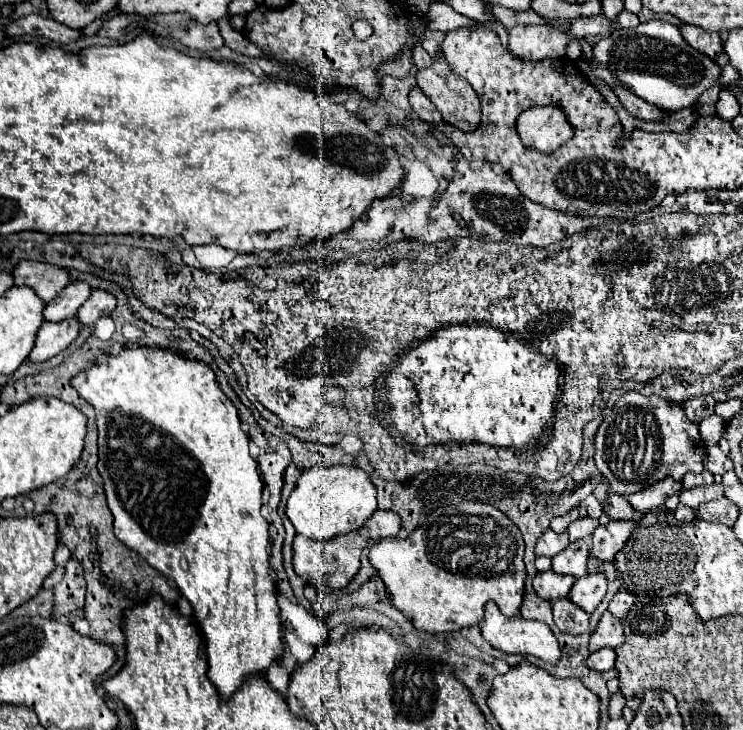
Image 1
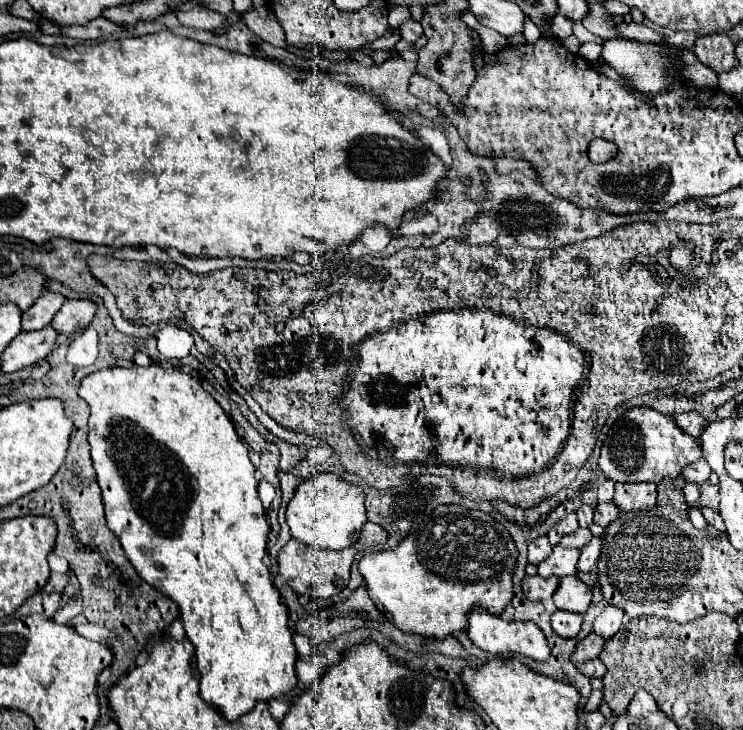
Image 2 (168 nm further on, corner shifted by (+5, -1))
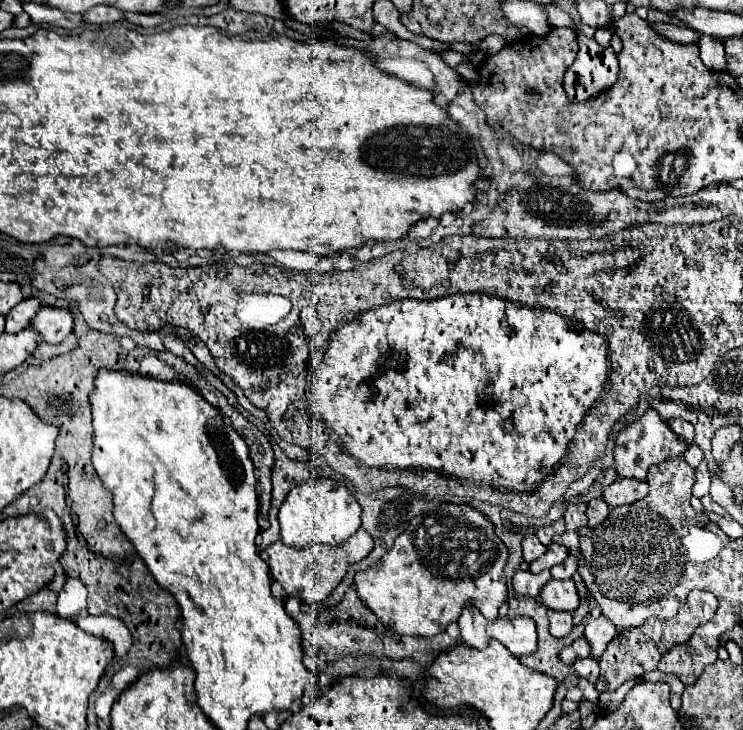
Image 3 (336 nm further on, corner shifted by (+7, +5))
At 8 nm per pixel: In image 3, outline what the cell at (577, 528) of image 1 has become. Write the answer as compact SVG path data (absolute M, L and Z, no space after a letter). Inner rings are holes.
M567 531L567 533L563 533L563 535L555 535L553 541L565 545L571 555L579 553L579 551L577 551L577 547L579 547L579 545L577 545L577 543L579 543L579 533L569 533L569 531Z

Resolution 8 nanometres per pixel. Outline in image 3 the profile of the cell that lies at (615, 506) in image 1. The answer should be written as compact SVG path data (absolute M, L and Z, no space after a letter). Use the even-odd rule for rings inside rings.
M593 499L593 501L587 503L587 511L585 513L587 513L587 525L595 527L595 525L599 525L599 521L603 521L607 517L609 507L601 499Z

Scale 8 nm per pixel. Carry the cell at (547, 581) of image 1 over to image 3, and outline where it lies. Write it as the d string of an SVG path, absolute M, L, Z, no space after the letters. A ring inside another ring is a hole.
M517 571L513 575L513 589L519 593L519 595L525 595L525 597L537 597L541 587L551 579L551 573L549 571L541 571L537 575L529 573L529 571Z

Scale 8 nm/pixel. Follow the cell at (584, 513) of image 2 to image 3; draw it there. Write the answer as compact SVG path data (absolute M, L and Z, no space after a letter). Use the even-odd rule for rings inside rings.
M569 507L569 509L565 511L567 531L577 531L577 529L585 527L585 525L587 525L585 519L587 519L587 517L585 517L585 513L583 513L579 507Z

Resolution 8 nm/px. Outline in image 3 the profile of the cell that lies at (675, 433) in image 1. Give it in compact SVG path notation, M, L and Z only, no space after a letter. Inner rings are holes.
M649 409L639 421L631 423L627 429L623 429L617 437L617 447L615 447L615 465L617 465L617 473L621 477L627 479L637 479L637 481L645 481L647 477L647 469L651 465L659 465L669 457L677 457L687 449L687 445L683 441L679 441L669 425L653 411Z

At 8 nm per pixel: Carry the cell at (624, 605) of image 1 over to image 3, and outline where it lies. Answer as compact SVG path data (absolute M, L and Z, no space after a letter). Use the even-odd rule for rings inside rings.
M603 615L593 617L587 621L583 635L589 641L591 647L591 657L599 661L599 657L603 655L607 643L615 637L615 625L611 625L611 621L607 621Z

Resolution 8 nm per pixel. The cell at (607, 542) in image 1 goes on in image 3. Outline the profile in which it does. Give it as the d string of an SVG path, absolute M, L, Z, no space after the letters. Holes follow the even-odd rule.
M569 555L563 563L551 567L551 577L553 579L571 579L575 571L577 571L577 555Z

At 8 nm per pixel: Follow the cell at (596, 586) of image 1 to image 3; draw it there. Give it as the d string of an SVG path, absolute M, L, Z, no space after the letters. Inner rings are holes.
M551 579L539 593L539 601L551 611L575 611L579 607L579 597L573 579Z

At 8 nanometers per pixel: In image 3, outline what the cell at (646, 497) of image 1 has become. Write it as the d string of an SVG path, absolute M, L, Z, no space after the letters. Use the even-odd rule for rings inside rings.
M615 479L609 487L603 491L603 501L611 507L633 503L647 497L647 483L643 481L627 481L627 479Z

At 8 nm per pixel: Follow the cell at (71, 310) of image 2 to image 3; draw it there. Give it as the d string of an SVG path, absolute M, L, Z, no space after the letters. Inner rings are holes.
M41 307L31 319L31 329L35 329L43 341L55 345L61 343L73 329L73 317L67 309Z

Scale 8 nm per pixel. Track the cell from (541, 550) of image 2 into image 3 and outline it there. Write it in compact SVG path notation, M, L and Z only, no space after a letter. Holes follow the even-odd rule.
M529 535L529 537L523 539L523 559L525 559L527 563L535 561L537 557L541 557L545 551L547 551L547 547L541 545L535 535Z

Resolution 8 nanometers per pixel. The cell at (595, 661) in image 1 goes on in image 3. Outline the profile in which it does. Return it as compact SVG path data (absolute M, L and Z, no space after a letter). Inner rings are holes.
M585 657L585 659L579 659L573 663L575 671L579 677L585 677L587 681L595 683L597 677L599 677L599 663L593 659L593 657Z

